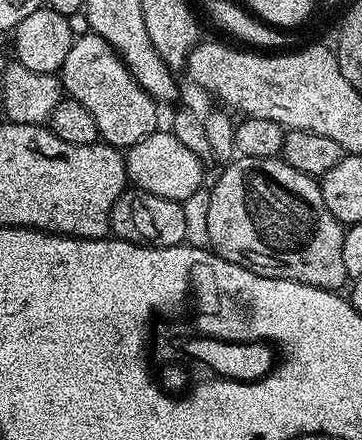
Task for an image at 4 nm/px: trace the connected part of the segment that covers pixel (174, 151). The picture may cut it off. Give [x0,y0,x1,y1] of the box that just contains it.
[126,131,204,202]

